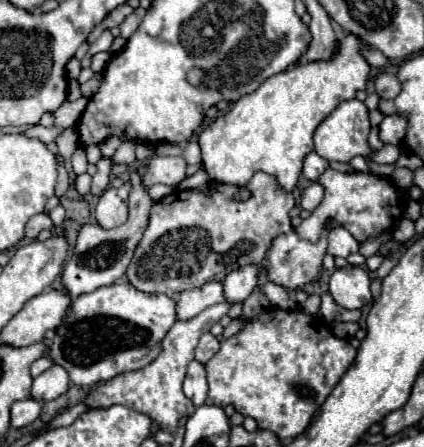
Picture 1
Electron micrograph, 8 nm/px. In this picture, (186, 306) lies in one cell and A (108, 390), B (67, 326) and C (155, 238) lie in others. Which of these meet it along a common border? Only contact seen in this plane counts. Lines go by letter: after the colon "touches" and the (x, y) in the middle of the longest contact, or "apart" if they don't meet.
A: touches (200, 313)
B: touches (175, 308)
C: touches (197, 286)

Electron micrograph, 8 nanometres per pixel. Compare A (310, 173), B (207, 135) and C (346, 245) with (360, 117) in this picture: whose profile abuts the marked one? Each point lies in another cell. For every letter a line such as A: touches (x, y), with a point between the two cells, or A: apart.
A: touches (321, 156)
B: touches (325, 118)
C: apart

